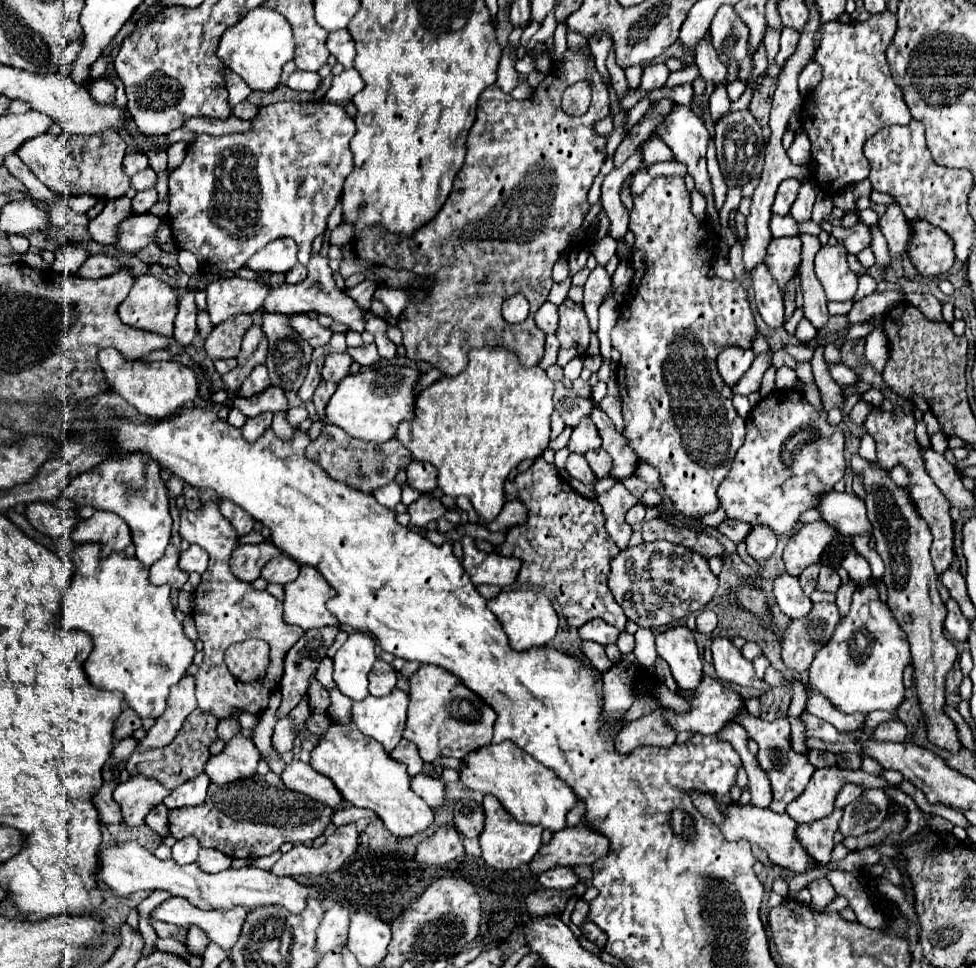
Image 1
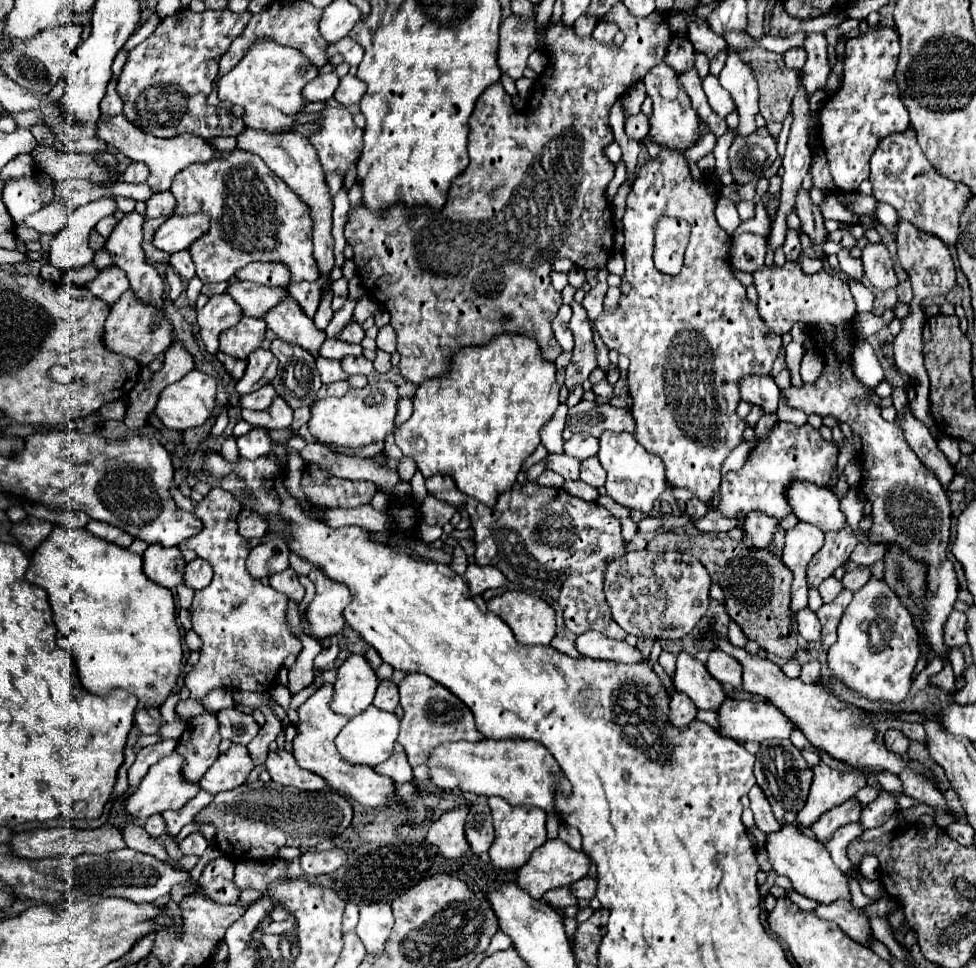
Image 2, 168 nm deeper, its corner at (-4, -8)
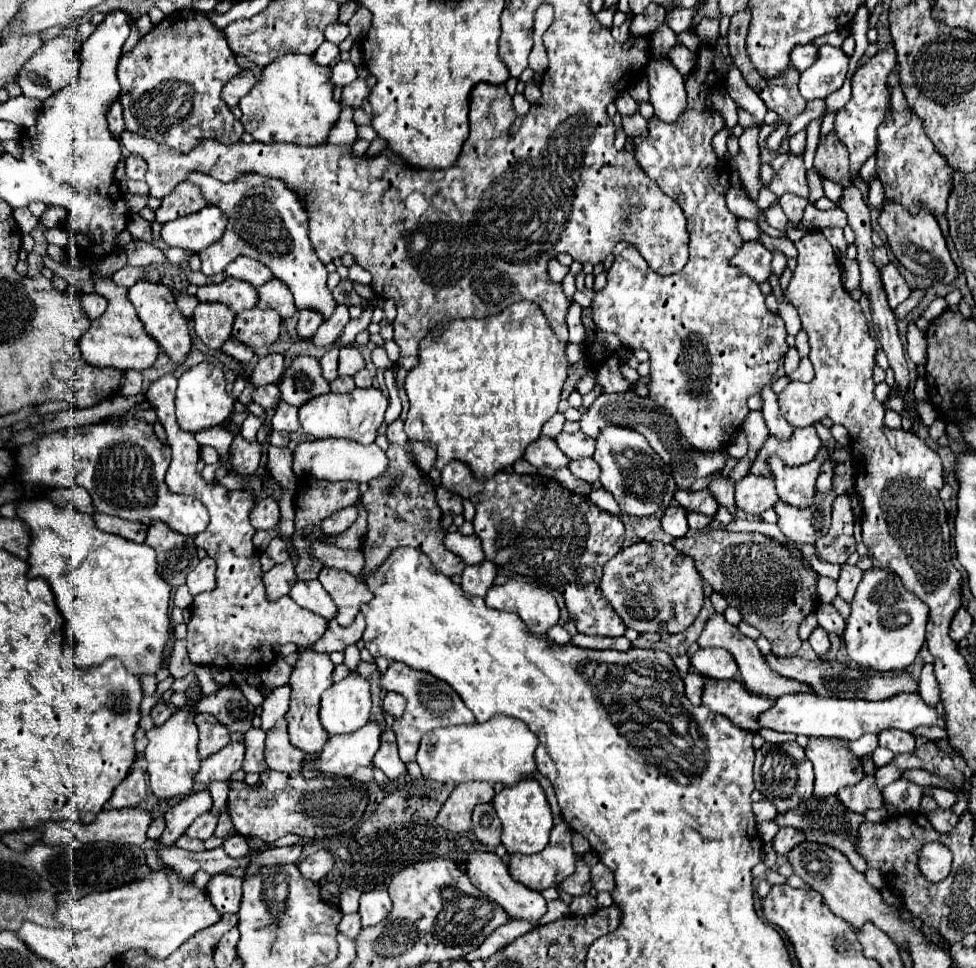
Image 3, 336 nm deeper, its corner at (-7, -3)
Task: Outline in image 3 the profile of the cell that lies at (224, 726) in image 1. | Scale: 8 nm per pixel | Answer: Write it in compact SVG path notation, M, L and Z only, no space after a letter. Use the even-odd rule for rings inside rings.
M221 687L217 693L205 695L197 703L199 711L215 715L229 731L249 731L251 721L255 717L255 707L243 697L237 687Z

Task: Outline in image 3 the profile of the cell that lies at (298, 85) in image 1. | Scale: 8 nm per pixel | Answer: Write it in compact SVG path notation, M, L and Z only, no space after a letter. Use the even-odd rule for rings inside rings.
M339 61L333 69L331 69L331 83L333 85L347 85L351 83L353 79L357 79L357 71L355 71L355 65L351 61Z

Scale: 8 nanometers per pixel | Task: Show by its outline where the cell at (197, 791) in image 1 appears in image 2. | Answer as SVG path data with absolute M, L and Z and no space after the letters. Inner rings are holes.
M200 790L192 800L188 800L180 810L166 810L162 812L164 820L166 820L166 826L168 826L168 834L170 836L176 836L186 824L190 824L194 820L194 816L206 808L212 800L212 794L208 794L206 790Z

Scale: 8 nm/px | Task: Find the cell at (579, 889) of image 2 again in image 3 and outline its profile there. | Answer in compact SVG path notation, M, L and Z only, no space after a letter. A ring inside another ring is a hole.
M597 863L591 867L591 881L593 887L601 893L601 891L613 891L615 889L615 879L613 879L613 871L609 871L609 867L605 867L603 863Z

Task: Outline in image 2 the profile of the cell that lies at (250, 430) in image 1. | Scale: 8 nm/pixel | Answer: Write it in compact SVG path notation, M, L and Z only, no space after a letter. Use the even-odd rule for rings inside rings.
M252 428L248 434L236 438L240 456L246 456L250 460L256 460L262 454L268 454L274 446L270 432L266 428Z

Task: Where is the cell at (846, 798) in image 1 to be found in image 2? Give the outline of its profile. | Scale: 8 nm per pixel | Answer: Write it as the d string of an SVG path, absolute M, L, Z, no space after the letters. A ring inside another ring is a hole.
M866 786L866 788L858 790L854 798L856 798L856 800L858 800L858 804L864 808L864 806L868 806L876 796L878 796L878 790L876 790L876 788L872 788L872 786Z

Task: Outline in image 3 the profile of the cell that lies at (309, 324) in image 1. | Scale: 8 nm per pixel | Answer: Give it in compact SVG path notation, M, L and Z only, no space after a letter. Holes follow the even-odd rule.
M271 277L265 285L257 287L257 295L259 295L259 303L257 303L259 309L275 309L283 319L287 319L297 311L289 287L277 277Z

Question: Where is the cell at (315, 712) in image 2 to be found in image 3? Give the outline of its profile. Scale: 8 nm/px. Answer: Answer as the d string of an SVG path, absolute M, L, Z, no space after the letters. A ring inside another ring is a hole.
M299 647L297 649L297 663L291 669L291 677L289 677L289 687L291 687L291 701L289 701L289 711L285 713L287 725L289 725L289 737L291 743L295 747L299 747L301 751L305 751L307 755L317 755L317 751L321 751L321 747L325 745L325 739L329 739L329 735L325 735L325 729L321 727L319 721L319 697L321 693L333 685L333 663L329 661L327 653L317 653L311 647Z

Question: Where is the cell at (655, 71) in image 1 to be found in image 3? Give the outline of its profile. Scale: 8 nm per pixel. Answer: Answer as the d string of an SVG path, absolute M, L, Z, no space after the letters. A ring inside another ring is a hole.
M665 57L651 59L645 67L645 73L649 77L649 93L655 115L661 121L677 121L687 103L685 77Z

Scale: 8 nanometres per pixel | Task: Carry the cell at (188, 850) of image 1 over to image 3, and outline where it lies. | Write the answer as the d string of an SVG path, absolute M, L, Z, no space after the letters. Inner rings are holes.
M207 811L203 815L199 815L187 829L187 835L189 837L197 837L201 841L209 839L215 831L215 825L217 825L217 815L213 811Z

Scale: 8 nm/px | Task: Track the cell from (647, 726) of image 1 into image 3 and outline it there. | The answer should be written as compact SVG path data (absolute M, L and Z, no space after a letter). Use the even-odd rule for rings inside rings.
M689 673L685 677L685 695L693 705L701 705L701 695L703 695L703 685L705 679L699 673Z

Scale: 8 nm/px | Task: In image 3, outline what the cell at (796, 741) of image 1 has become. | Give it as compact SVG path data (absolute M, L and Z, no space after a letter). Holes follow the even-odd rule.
M925 787L923 793L933 795L937 805L939 807L947 807L947 809L951 809L955 805L955 801L959 801L959 797L955 793L951 793L951 791L947 791L947 789L929 789L929 787Z

